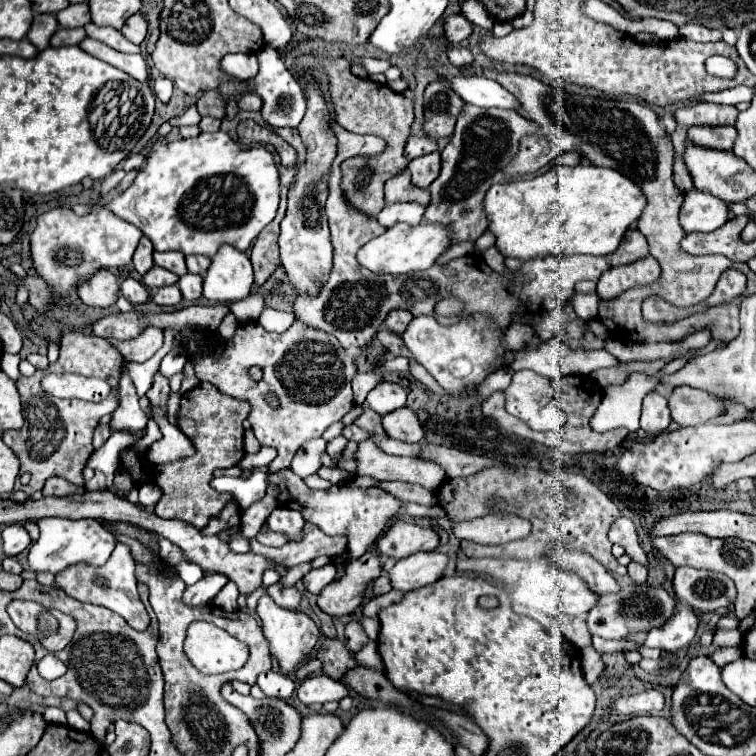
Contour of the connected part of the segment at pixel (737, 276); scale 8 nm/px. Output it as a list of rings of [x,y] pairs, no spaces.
[[[727,270],[725,274],[721,274],[713,294],[703,302],[701,308],[705,306],[715,306],[715,304],[723,304],[723,302],[731,302],[735,296],[741,296],[745,290],[745,276],[737,270]]]

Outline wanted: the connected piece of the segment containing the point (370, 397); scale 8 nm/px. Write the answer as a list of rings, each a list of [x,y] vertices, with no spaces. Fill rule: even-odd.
[[[379,382],[369,394],[367,394],[367,404],[371,410],[377,414],[385,416],[397,408],[405,406],[405,390],[399,384],[391,382]]]

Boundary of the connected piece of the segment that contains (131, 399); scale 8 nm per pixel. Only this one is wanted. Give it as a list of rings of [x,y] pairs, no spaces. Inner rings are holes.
[[[127,362],[123,364],[119,396],[121,396],[121,404],[113,412],[111,430],[143,430],[147,426],[149,418],[137,402],[139,398],[137,398],[135,386],[133,386],[129,374],[127,374]]]

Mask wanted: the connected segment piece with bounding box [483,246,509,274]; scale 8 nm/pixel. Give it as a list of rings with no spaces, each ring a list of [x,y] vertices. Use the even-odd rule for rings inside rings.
[[[497,246],[487,248],[487,250],[483,252],[483,258],[485,258],[485,262],[487,262],[495,272],[501,272],[501,274],[509,272],[509,270],[505,268],[505,264],[503,264],[503,254],[497,250]]]

